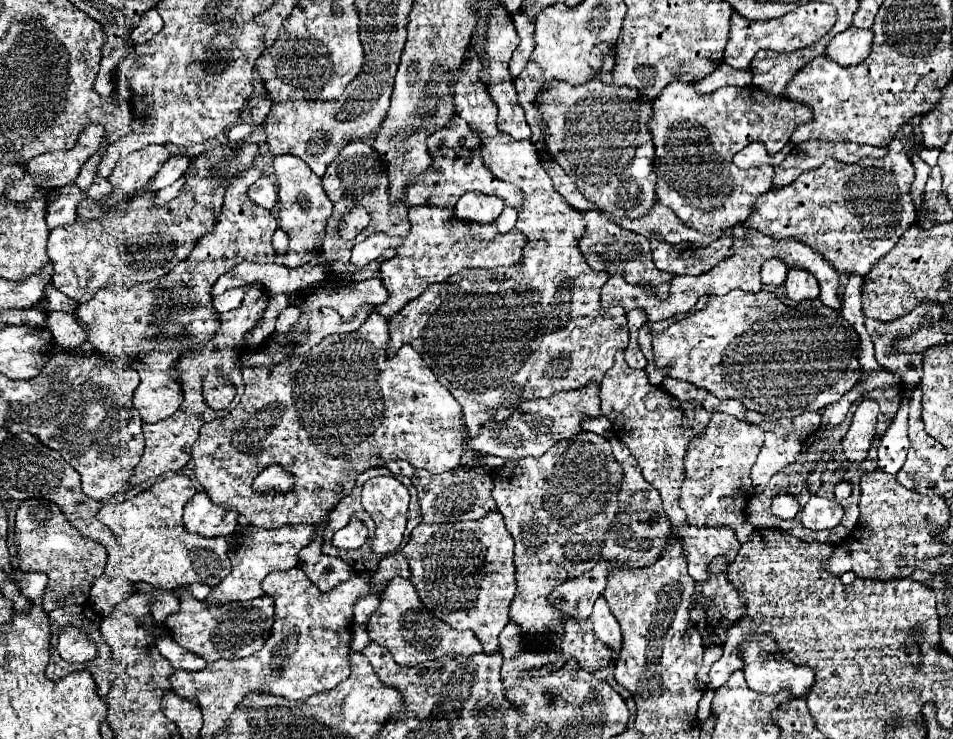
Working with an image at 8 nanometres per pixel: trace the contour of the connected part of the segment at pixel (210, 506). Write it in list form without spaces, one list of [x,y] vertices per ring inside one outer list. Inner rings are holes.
[[[198,492],[184,508],[184,526],[188,532],[216,538],[234,534],[238,522],[234,510],[224,510],[222,506],[216,506],[206,492]]]

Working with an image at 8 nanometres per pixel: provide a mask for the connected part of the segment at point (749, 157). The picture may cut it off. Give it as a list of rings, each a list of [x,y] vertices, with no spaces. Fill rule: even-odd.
[[[758,142],[758,146],[746,146],[742,152],[738,152],[734,156],[734,164],[738,168],[752,168],[752,166],[762,166],[762,164],[770,164],[772,158],[764,152],[766,148]]]

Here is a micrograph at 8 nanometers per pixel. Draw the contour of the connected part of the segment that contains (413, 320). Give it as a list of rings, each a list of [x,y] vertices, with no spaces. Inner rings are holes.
[[[468,50],[460,72],[462,76],[454,90],[456,114],[480,134],[486,168],[498,180],[516,184],[526,196],[522,210],[518,210],[516,222],[516,228],[520,228],[526,236],[524,260],[512,268],[466,268],[442,284],[432,284],[426,288],[422,296],[412,300],[388,320],[390,344],[386,346],[386,356],[394,356],[394,352],[398,352],[404,344],[412,346],[434,376],[438,376],[438,382],[446,386],[462,404],[468,436],[474,438],[486,422],[508,420],[508,416],[526,400],[550,398],[554,392],[584,388],[590,380],[600,382],[602,376],[614,366],[616,352],[626,350],[628,326],[624,308],[618,306],[606,310],[604,314],[600,310],[600,288],[608,276],[606,272],[590,270],[578,250],[578,240],[584,232],[582,214],[554,190],[532,142],[518,142],[496,130],[496,104],[492,102],[486,84],[478,78],[482,72],[480,58]]]

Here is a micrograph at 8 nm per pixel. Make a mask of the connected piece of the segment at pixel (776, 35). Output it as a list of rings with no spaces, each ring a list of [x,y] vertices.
[[[822,2],[804,4],[796,12],[790,12],[782,18],[768,20],[766,24],[750,22],[734,12],[730,18],[730,34],[728,34],[728,44],[724,48],[724,62],[732,68],[748,68],[758,50],[794,52],[800,48],[808,48],[816,44],[824,34],[830,32],[830,28],[836,22],[836,16],[838,16],[836,8],[832,4],[822,4]]]

